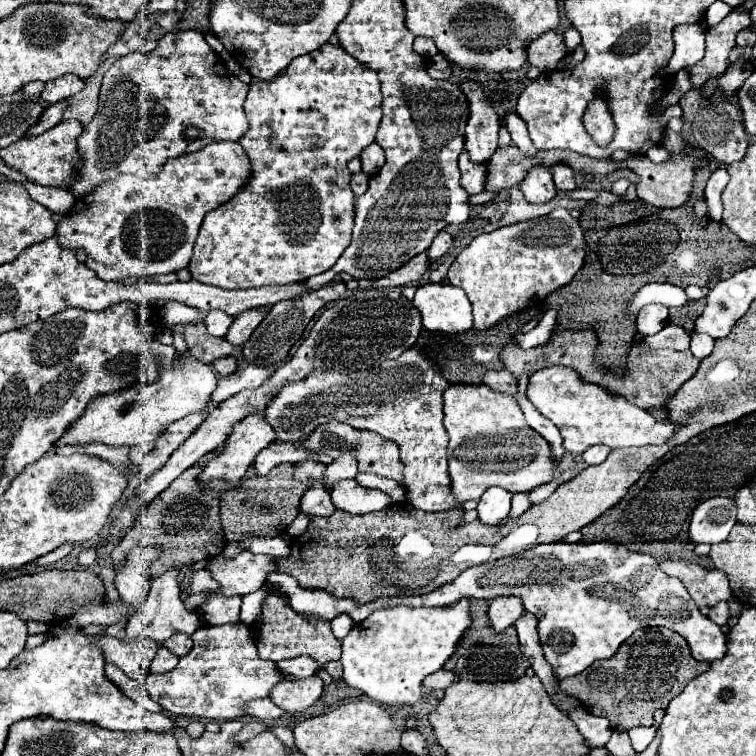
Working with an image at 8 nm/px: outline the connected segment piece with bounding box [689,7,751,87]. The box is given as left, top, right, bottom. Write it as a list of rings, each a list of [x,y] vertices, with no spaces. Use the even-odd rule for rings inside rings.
[[[735,7],[717,27],[707,29],[707,51],[701,63],[689,67],[693,87],[705,85],[709,79],[719,79],[727,65],[727,55],[735,47],[735,37],[741,29],[751,25],[749,11],[745,7]]]

